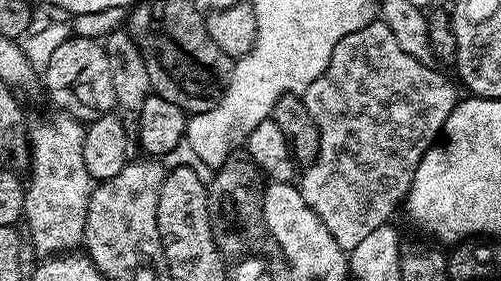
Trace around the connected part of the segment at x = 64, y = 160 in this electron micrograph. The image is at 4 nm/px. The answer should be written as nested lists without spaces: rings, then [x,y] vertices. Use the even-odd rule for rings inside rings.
[[[58,113],[55,116],[47,123],[31,126],[28,131],[30,166],[25,180],[24,227],[30,230],[29,242],[42,257],[70,253],[83,246],[86,210],[92,190],[82,152],[86,127],[71,115]]]

